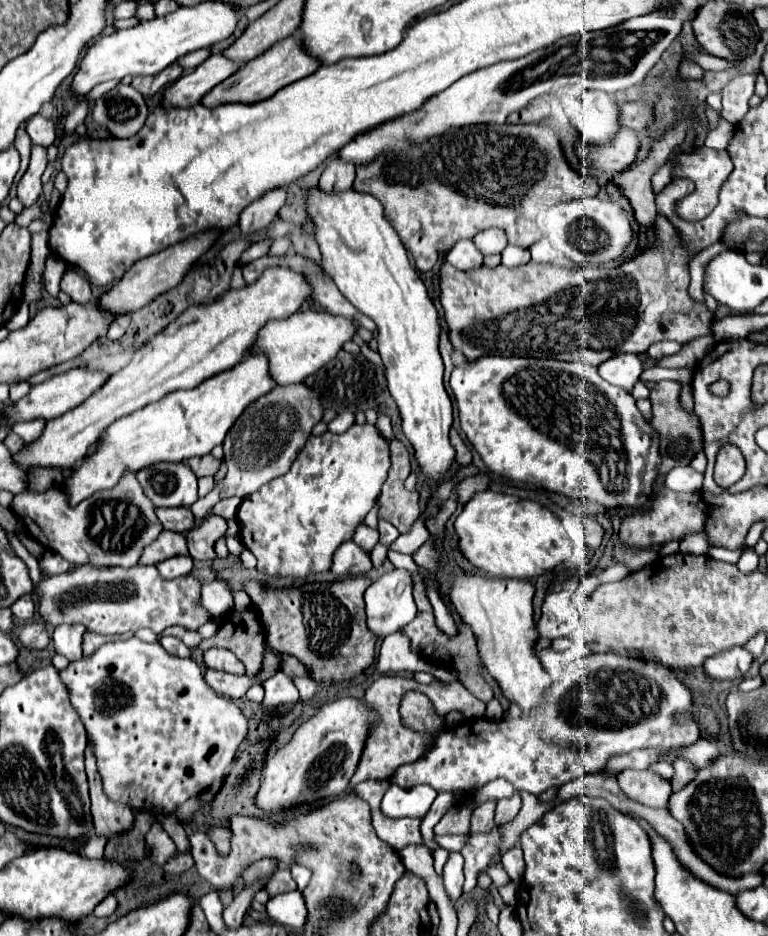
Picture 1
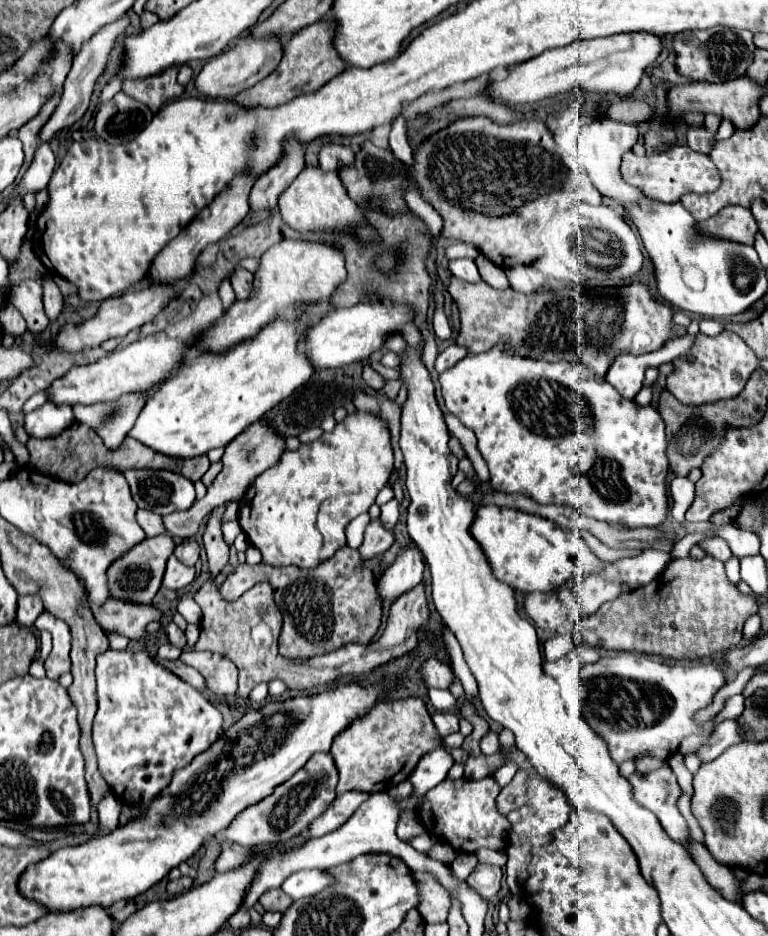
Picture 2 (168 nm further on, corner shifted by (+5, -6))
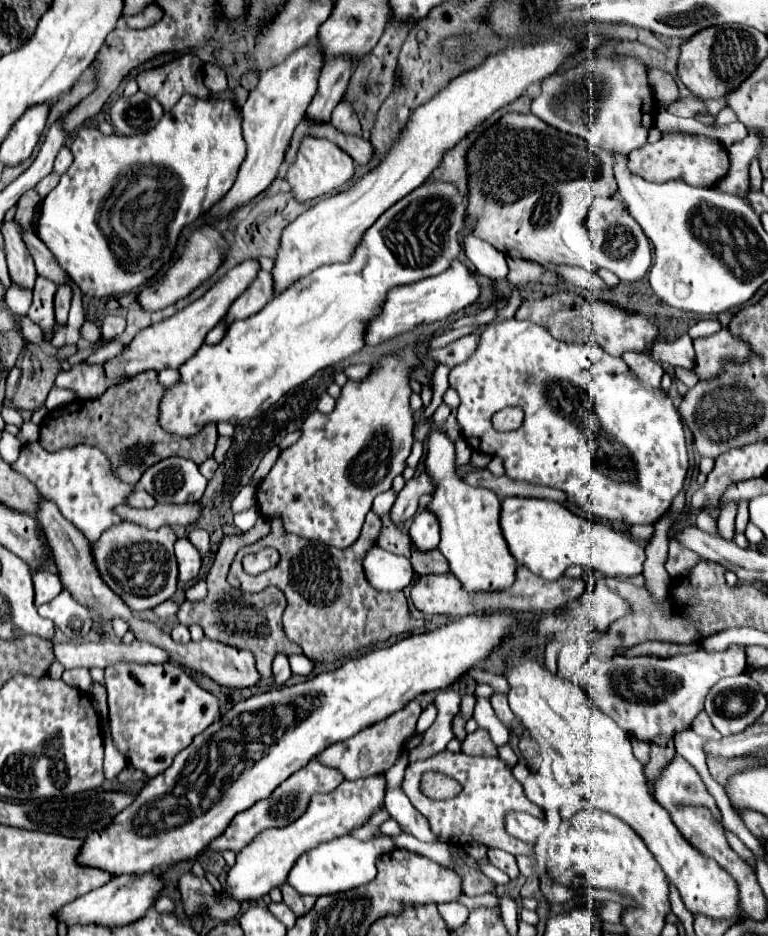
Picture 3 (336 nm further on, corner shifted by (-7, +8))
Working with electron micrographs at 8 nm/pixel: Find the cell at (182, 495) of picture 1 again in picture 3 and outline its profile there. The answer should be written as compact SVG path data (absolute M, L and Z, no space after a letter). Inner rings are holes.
M179 456L149 466L139 480L139 488L155 496L161 504L197 502L203 496L205 486L207 480L199 472L199 466L193 460Z

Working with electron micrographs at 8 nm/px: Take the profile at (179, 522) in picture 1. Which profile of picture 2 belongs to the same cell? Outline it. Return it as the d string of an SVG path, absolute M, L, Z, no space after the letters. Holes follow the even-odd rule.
M137 510L135 514L139 526L145 530L147 536L157 536L157 534L165 534L165 528L163 528L163 518L149 512L149 510Z

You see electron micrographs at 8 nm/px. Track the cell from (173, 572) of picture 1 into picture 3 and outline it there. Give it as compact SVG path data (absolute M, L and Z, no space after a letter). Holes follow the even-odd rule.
M179 538L175 542L175 556L177 556L177 564L179 564L179 580L189 582L189 580L197 578L197 574L201 570L201 554L187 538Z

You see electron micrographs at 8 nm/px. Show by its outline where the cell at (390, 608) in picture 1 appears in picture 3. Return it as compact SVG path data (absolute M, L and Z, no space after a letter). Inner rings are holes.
M423 510L419 516L415 516L411 528L409 528L411 544L417 552L431 552L439 544L439 524L437 518Z

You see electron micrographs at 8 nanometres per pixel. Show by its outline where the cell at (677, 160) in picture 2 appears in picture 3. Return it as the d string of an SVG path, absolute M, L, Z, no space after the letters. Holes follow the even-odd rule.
M663 134L663 138L655 144L645 144L629 154L629 170L643 176L649 182L669 182L669 180L683 180L691 186L707 186L711 188L727 174L729 158L727 150L717 144L717 140L709 140L707 136L699 134Z

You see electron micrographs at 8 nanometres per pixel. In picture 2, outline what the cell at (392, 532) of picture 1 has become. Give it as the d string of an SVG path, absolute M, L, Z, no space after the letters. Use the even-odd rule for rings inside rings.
M393 498L393 500L389 500L387 504L383 504L381 506L381 522L385 524L385 526L395 526L395 522L397 522L397 518L399 518L399 502Z

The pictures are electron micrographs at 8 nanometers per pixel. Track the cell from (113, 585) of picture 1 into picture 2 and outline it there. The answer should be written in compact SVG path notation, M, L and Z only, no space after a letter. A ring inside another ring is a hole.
M107 598L107 604L101 608L95 604L91 604L91 608L99 626L119 632L131 640L141 640L145 636L145 626L161 618L161 612L153 606L141 606L115 598Z

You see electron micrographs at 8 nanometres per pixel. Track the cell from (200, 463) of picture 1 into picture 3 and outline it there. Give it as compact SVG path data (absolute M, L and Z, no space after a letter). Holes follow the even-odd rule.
M141 372L125 382L113 384L107 392L93 400L75 400L63 408L51 410L47 418L41 422L39 444L47 452L57 452L61 448L75 448L77 444L89 444L101 448L105 456L113 464L113 472L121 476L127 484L137 484L141 472L155 464L157 460L169 456L183 456L197 464L203 464L213 456L217 444L217 428L211 424L201 432L201 436L191 436L189 440L165 434L165 430L157 424L157 404L161 398L163 386L157 384L157 372Z

